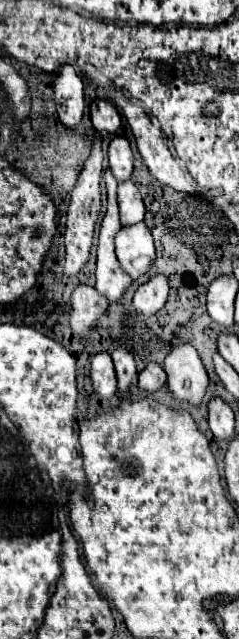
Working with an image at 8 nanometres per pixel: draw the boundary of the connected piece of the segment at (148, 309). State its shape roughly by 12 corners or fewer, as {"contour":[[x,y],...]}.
{"contour":[[154,275],[134,293],[134,307],[154,315],[168,297],[168,279]]}

